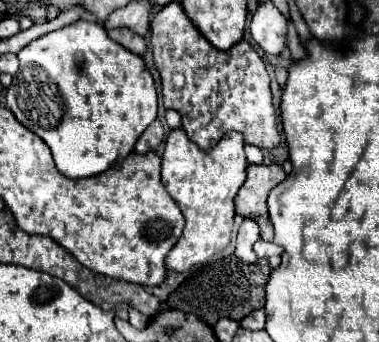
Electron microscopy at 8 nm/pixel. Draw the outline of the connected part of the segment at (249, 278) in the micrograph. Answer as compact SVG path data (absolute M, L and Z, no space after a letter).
M235 255L197 265L185 273L169 273L165 283L155 287L155 295L167 301L171 309L181 309L183 313L197 313L207 325L215 325L221 317L231 317L235 321L243 319L255 309L265 305L265 283L269 279L271 267L267 259L257 259L257 263L243 263Z

